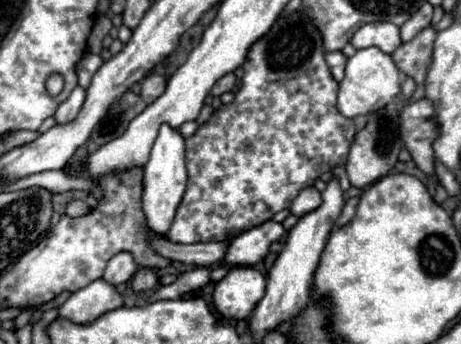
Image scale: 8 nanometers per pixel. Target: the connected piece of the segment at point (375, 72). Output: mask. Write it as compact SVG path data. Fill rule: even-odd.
M366 47L366 49L358 49L356 55L348 59L346 75L340 83L336 107L344 117L354 119L358 115L368 115L372 111L382 109L398 93L400 93L400 73L392 63L392 57L382 53L378 47Z

